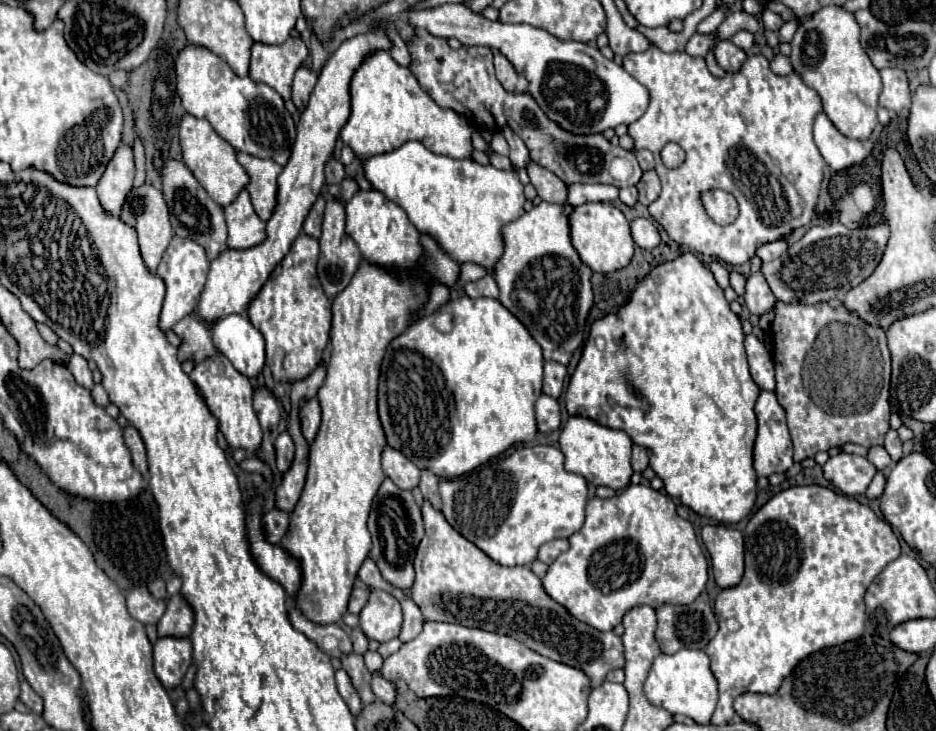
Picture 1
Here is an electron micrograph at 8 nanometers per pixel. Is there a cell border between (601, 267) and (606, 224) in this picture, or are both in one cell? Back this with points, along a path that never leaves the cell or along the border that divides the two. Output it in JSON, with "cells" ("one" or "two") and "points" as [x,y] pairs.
{"cells":"one","points":[[615,247]]}

